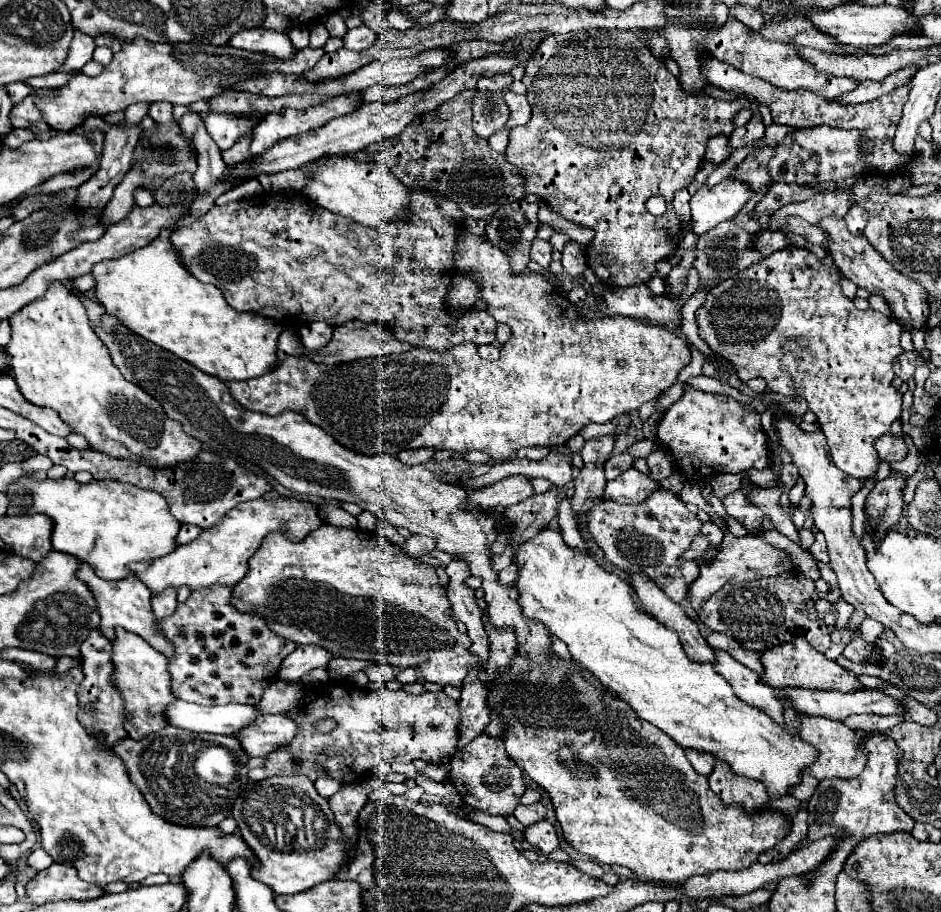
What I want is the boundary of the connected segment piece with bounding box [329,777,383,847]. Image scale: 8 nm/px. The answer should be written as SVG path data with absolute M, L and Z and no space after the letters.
M363 779L359 783L351 783L351 785L343 785L331 799L331 811L335 813L335 819L339 823L339 827L343 829L343 837L347 847L351 845L351 841L355 841L357 837L357 815L361 811L361 807L367 801L367 795L371 791L375 791L377 787L381 787L383 781L381 779Z

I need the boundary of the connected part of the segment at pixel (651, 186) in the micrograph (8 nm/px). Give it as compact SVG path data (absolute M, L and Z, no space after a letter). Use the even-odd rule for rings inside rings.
M595 29L595 31L575 31L575 33L565 33L565 35L547 35L539 47L537 53L527 61L525 65L525 75L523 75L523 83L527 85L527 101L533 109L533 117L529 119L527 125L523 127L513 127L509 133L509 147L507 147L507 161L511 165L515 165L523 179L525 179L525 189L539 195L541 199L547 201L549 207L553 207L561 217L583 225L583 227L591 227L595 231L593 241L587 247L587 255L589 255L589 267L595 267L595 273L603 279L603 283L607 287L629 287L635 283L645 283L649 281L649 277L655 273L655 263L659 259L665 257L673 257L679 245L679 235L681 235L681 221L673 211L673 197L679 189L687 187L695 173L699 171L699 165L703 163L705 157L705 147L711 135L717 133L731 133L733 131L733 117L741 111L741 109L749 109L751 103L747 97L737 97L731 101L725 99L715 99L711 95L705 93L689 93L683 87L679 87L679 79L673 77L669 73L669 69L665 67L665 63L661 59L655 59L647 47L639 41L639 37L633 31L603 31L603 29ZM661 195L667 201L667 211L661 217L655 217L651 213L647 213L645 209L645 201L649 197Z

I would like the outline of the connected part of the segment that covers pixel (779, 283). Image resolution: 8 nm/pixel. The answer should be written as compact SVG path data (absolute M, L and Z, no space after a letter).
M785 247L713 287L705 305L697 309L695 319L699 337L715 355L735 363L743 383L761 377L775 393L803 397L819 419L835 465L855 479L871 479L879 469L875 441L889 433L891 423L901 417L903 395L891 385L895 377L891 365L903 353L899 343L903 327L879 311L859 311L853 301L843 295L843 279L829 251L819 259L805 247Z

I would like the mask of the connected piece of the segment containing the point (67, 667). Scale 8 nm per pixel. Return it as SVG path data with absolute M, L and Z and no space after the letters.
M59 657L57 659L57 663L55 663L55 667L53 667L53 671L55 671L55 675L63 675L63 673L67 673L67 671L71 671L73 667L81 667L81 659L69 659L69 657Z

